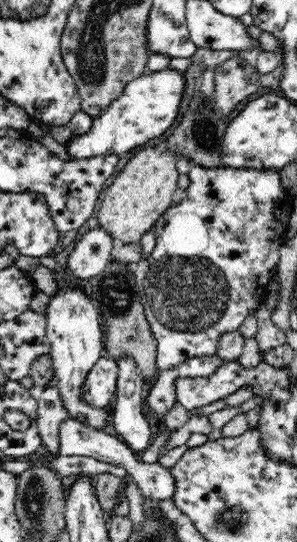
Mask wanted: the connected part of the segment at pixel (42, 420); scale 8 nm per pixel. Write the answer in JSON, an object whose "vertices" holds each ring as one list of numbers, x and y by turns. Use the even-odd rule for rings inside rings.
{"vertices":[[52,381,42,387,38,403,38,428,43,440,43,450,53,457,59,456,60,435,59,427,63,421,71,419,69,408,65,406,59,386]]}

